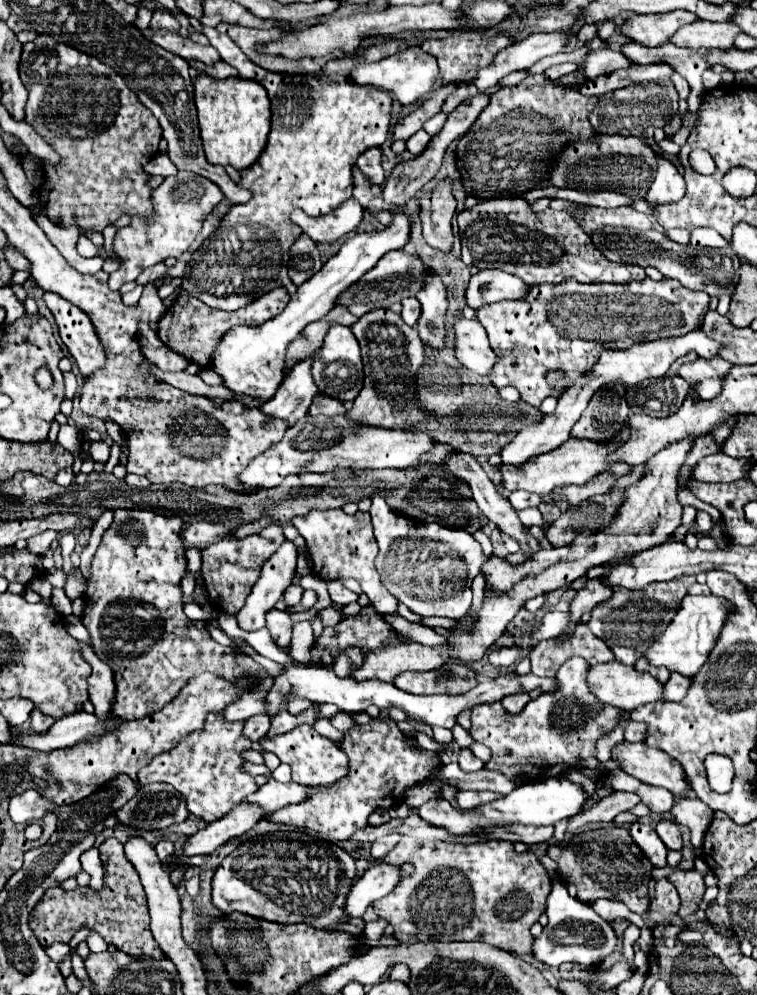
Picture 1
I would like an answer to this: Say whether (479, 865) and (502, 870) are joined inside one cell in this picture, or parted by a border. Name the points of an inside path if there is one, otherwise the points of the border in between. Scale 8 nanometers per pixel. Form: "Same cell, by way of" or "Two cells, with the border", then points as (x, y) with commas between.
Same cell, by way of (491, 860)

